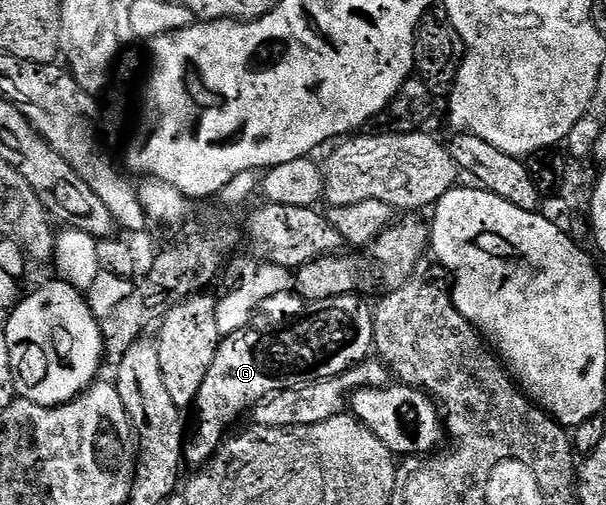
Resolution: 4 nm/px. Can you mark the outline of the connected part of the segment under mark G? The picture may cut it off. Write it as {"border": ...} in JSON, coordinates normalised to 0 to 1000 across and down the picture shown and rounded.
{"border":[[[581,582],[543,590],[525,604],[526,618],[444,661],[403,653],[366,667],[351,725],[318,802],[328,834],[322,857],[307,865],[304,913],[310,921],[328,919],[322,923],[347,919],[355,897],[370,885],[375,846],[391,838],[406,816],[409,822],[442,784],[559,745],[601,719],[619,685],[619,622],[614,604],[606,604],[596,588]]]}

